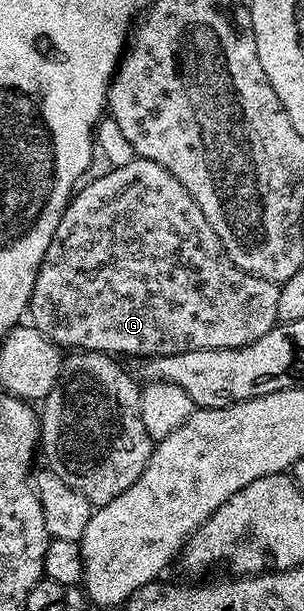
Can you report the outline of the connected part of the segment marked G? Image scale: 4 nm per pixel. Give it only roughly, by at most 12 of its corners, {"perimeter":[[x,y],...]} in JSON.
{"perimeter":[[134,156],[74,192],[27,317],[69,351],[247,347],[280,284]]}

